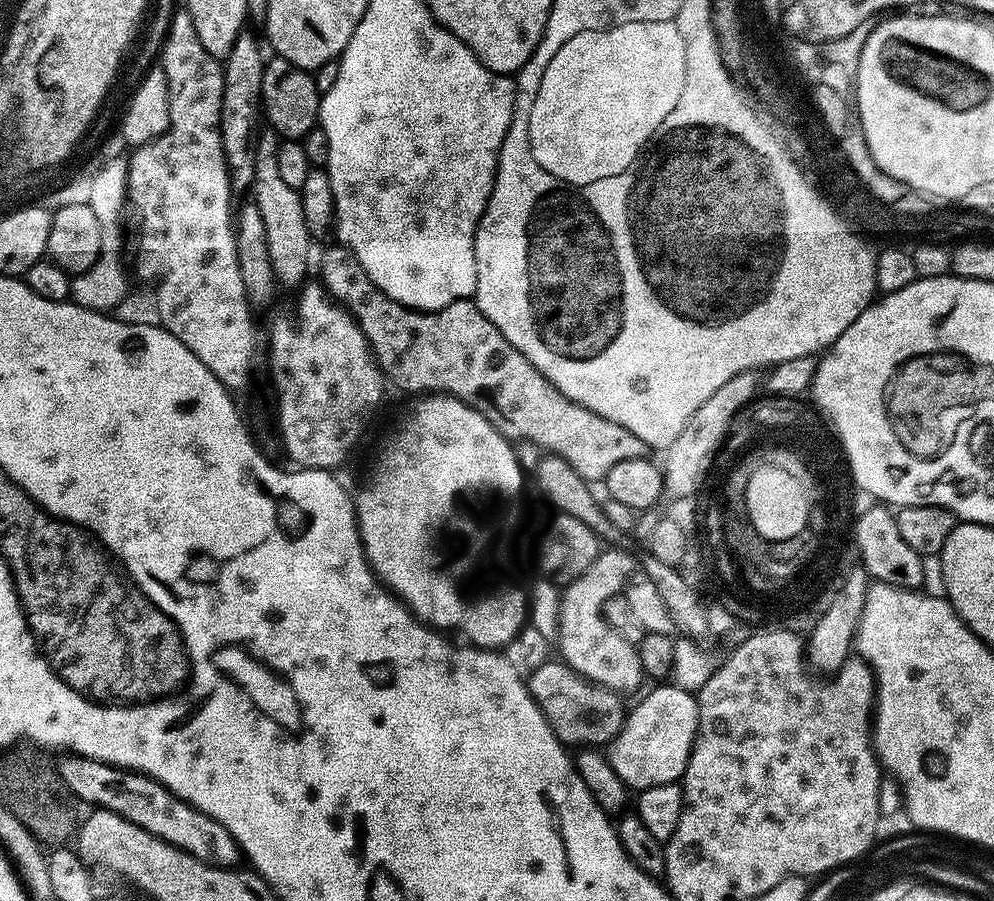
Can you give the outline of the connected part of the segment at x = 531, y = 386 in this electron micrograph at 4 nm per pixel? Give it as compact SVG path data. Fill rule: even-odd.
M343 246L335 247L336 248L326 249L320 256L319 283L323 284L328 295L331 296L337 304L344 305L351 316L355 318L357 326L362 330L362 334L370 346L372 357L376 360L376 365L380 367L381 372L384 373L385 381L387 381L391 387L393 384L400 392L453 396L483 414L485 421L487 421L495 431L500 432L508 441L517 442L517 440L525 440L528 444L537 444L538 447L544 448L540 450L543 450L545 453L560 456L566 462L570 462L570 466L574 466L574 470L578 470L580 477L589 482L603 481L604 476L610 474L611 468L618 466L618 462L626 462L626 458L645 458L649 455L650 449L648 444L642 442L642 438L638 438L638 434L630 434L630 430L626 430L626 426L618 426L618 422L610 422L610 418L602 418L602 414L594 414L594 410L584 408L581 404L576 404L570 398L563 396L562 393L560 393L520 351L513 348L512 343L485 318L482 310L476 304L475 299L455 300L454 302L450 302L450 306L440 308L436 312L417 312L414 308L407 308L404 304L399 304L397 300L391 300L391 298L371 280L366 274L366 270L362 270L362 266L356 261L354 254L349 248Z

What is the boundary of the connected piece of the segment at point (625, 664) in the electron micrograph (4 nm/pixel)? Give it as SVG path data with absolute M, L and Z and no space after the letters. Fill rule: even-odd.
M605 547L600 556L590 562L588 569L578 578L567 581L560 592L560 622L556 625L555 635L555 639L560 640L559 659L587 680L621 694L634 691L640 683L645 683L646 677L639 647L608 625L604 604L623 593L637 568L638 560L626 549Z

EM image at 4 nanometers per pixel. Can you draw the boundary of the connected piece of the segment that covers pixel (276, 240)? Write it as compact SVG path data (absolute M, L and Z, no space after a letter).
M268 126L255 137L254 182L250 189L250 198L262 214L262 223L266 226L266 250L270 252L270 266L281 285L305 283L308 272L308 255L312 252L314 241L310 230L306 230L306 218L302 215L302 198L298 189L289 186L282 179L278 167L278 150L282 140L275 128Z

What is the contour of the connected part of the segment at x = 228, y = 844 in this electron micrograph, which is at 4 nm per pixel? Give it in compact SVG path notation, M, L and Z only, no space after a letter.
M64 754L57 760L60 761L55 761L56 773L62 778L62 782L66 782L77 801L85 800L92 804L88 806L118 814L134 822L134 826L142 826L142 830L154 834L159 840L165 840L215 868L235 868L241 863L239 860L242 860L242 853L236 839L230 834L230 830L226 830L226 826L222 826L222 822L210 818L205 812L199 812L195 806L178 798L157 780L85 756Z

